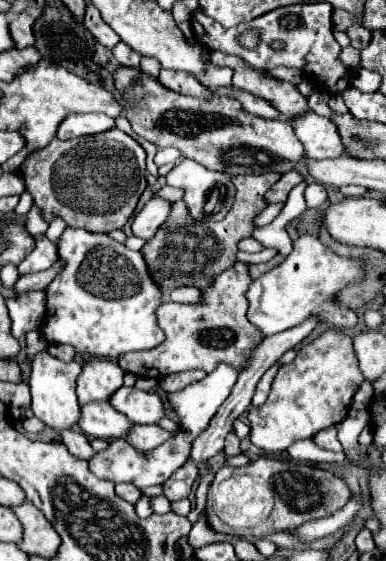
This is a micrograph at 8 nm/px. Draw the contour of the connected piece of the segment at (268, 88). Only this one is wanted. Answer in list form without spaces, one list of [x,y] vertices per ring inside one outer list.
[[[221,51],[211,53],[211,61],[215,61],[215,65],[219,67],[231,67],[235,71],[233,75],[235,87],[247,89],[249,93],[267,99],[271,105],[275,105],[275,109],[279,109],[279,113],[285,115],[287,121],[301,117],[303,113],[309,111],[307,99],[291,83],[271,79],[263,71],[247,69],[247,65],[239,57]]]

